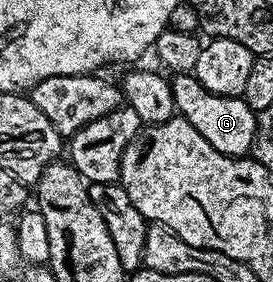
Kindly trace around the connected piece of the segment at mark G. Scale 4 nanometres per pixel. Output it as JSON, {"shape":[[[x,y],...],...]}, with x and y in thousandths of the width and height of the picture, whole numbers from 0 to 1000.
{"shape":[[[707,262],[637,266],[626,294],[645,394],[685,433],[700,433],[700,447],[714,447],[714,461],[729,461],[729,475],[744,475],[744,489],[758,489],[758,504],[802,532],[802,546],[897,560],[930,535],[941,401],[905,376],[886,344],[773,333],[773,319],[740,305]]]}

